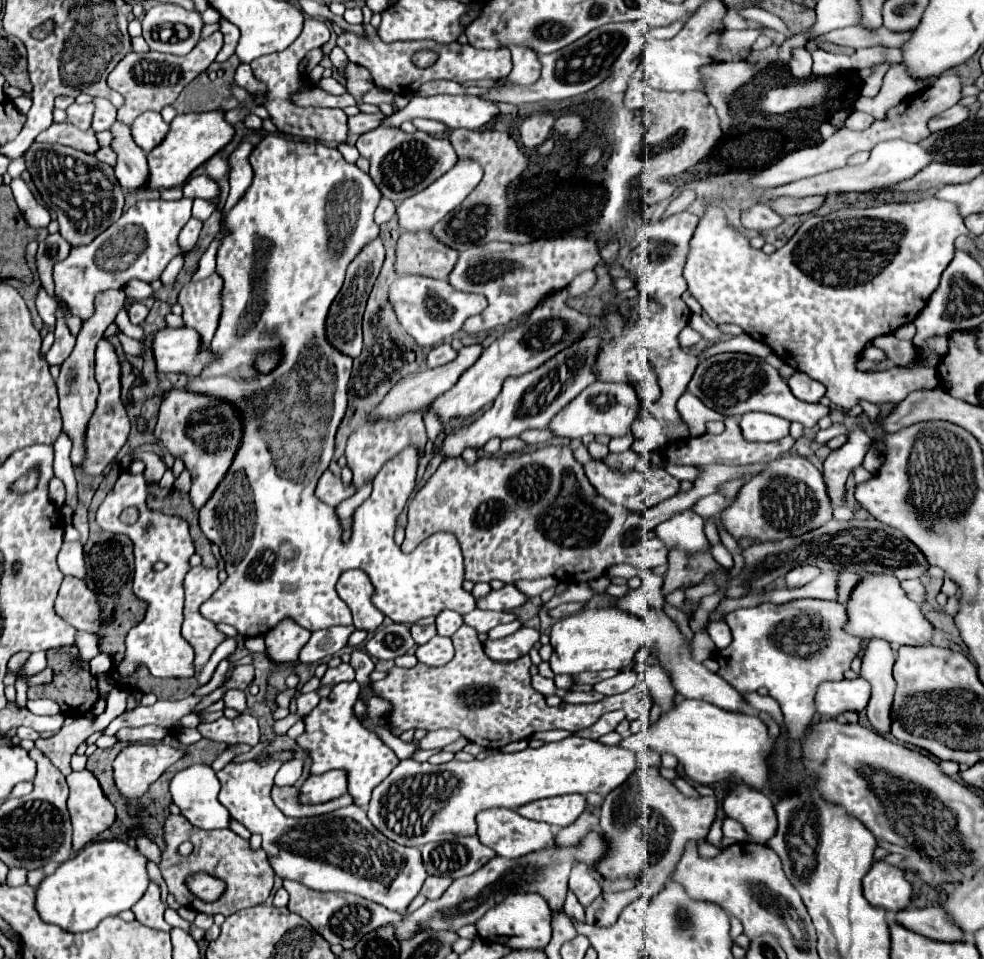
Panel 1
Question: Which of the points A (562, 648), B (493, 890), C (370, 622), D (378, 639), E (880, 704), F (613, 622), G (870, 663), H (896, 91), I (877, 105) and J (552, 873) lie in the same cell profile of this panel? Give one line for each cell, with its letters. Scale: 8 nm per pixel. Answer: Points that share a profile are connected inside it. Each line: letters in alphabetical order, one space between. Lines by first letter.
A F
B J
C
D
E G
H I

